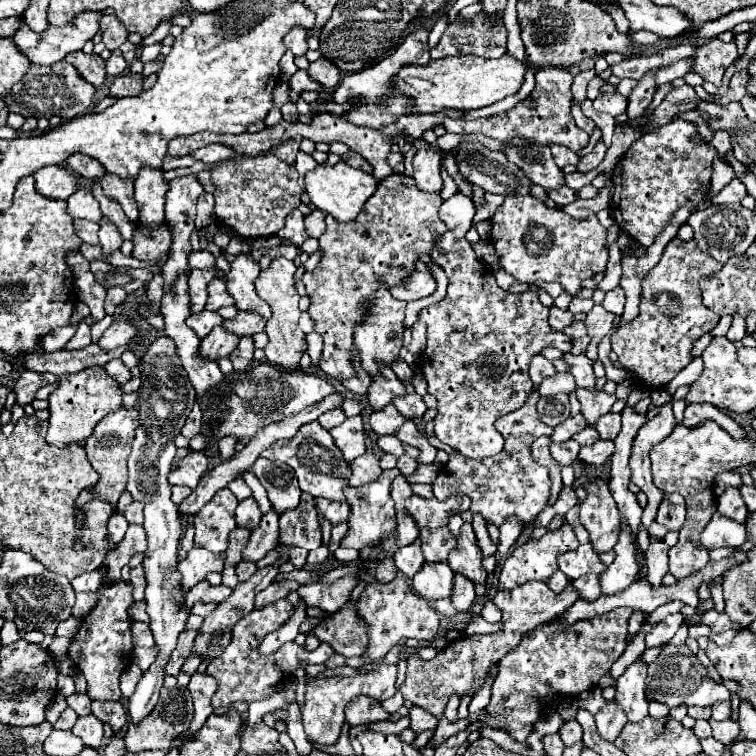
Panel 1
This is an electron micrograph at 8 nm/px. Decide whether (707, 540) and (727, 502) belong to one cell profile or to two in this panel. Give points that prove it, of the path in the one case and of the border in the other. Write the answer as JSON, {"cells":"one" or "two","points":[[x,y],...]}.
{"cells":"two","points":[[717,511],[719,512],[719,514],[722,514],[723,516],[726,516],[727,518],[734,520],[735,522],[744,523]]}

